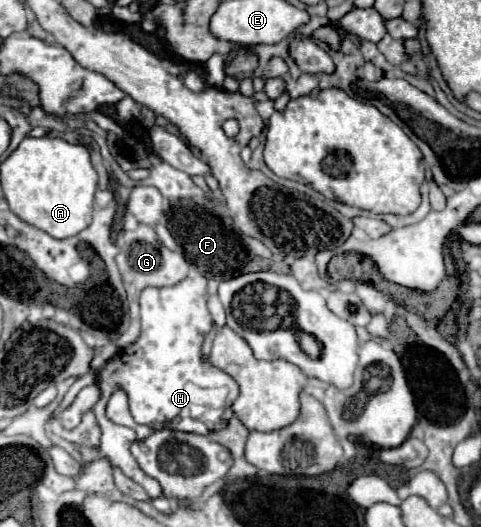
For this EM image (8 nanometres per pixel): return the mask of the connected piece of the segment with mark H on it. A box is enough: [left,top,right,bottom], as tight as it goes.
[93,275,239,497]

